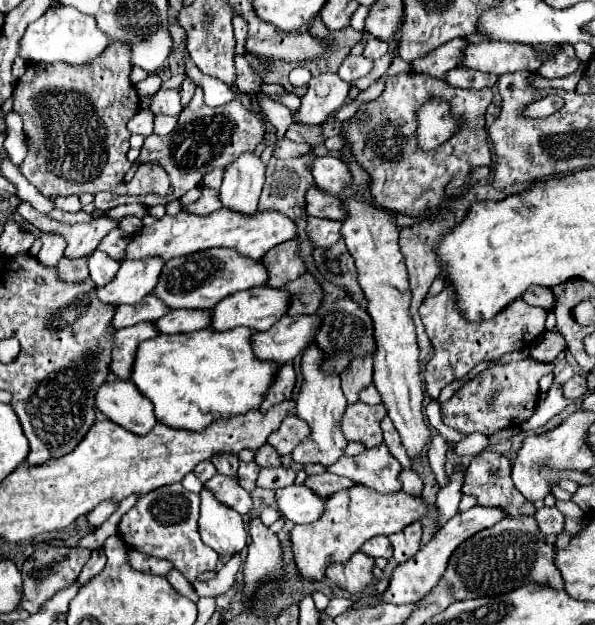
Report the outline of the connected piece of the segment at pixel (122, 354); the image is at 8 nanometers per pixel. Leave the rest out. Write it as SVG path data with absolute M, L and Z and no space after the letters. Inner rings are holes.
M140 322L130 328L116 330L114 338L114 356L112 356L112 372L122 378L130 380L132 376L132 366L136 360L136 348L142 340L156 338L160 332L154 326L154 322Z

